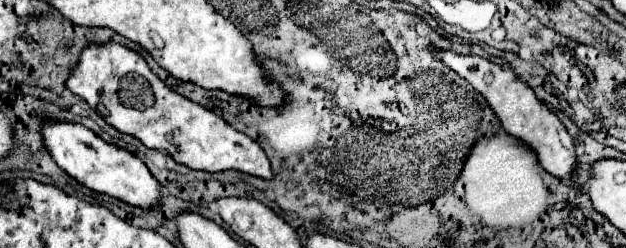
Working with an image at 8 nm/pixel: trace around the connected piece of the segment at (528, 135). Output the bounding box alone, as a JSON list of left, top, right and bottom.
[428,45,576,179]

